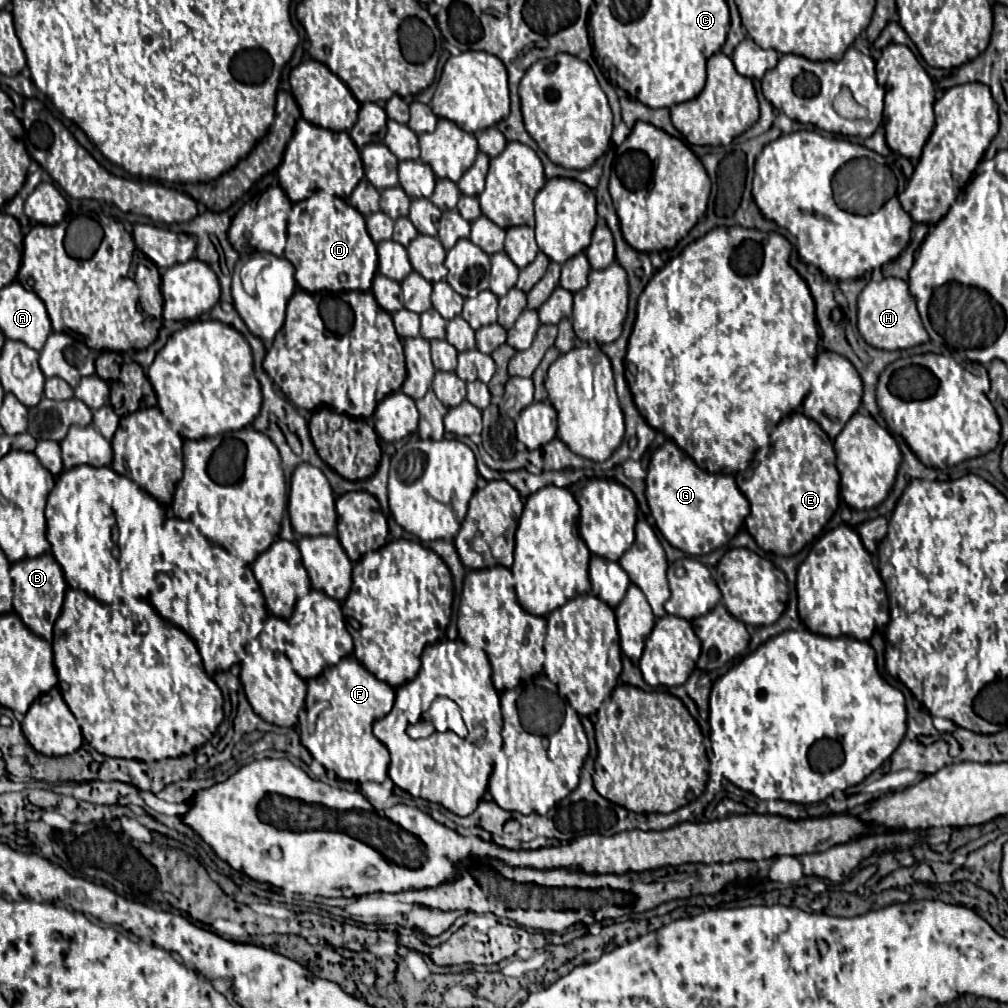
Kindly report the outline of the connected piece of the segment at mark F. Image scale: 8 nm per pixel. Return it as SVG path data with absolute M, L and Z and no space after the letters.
M346 656L340 660L340 664L326 668L320 676L308 680L308 694L306 702L314 700L328 700L330 708L326 708L318 720L316 720L316 732L312 734L302 733L300 735L301 743L312 754L312 757L326 770L332 770L338 778L364 784L364 782L384 782L388 778L388 764L390 764L390 752L388 748L372 734L372 724L376 718L382 718L388 714L388 710L393 707L396 697L396 690L382 680L376 680L356 658Z

